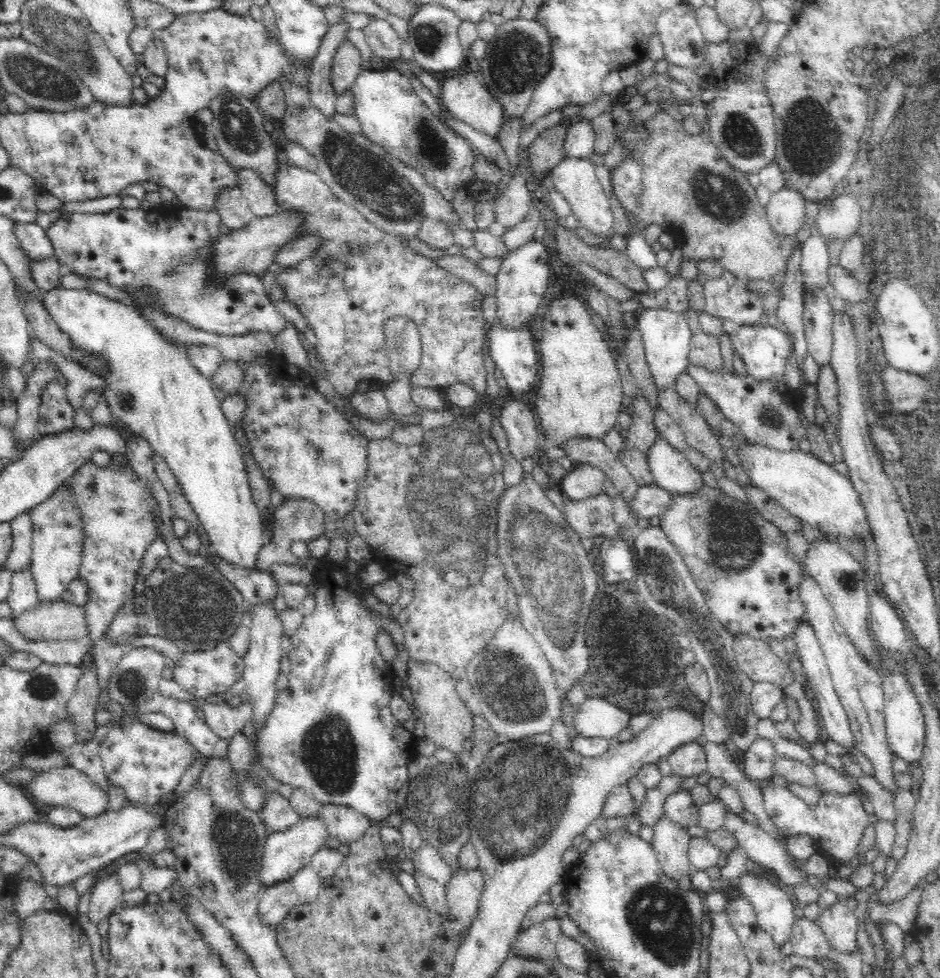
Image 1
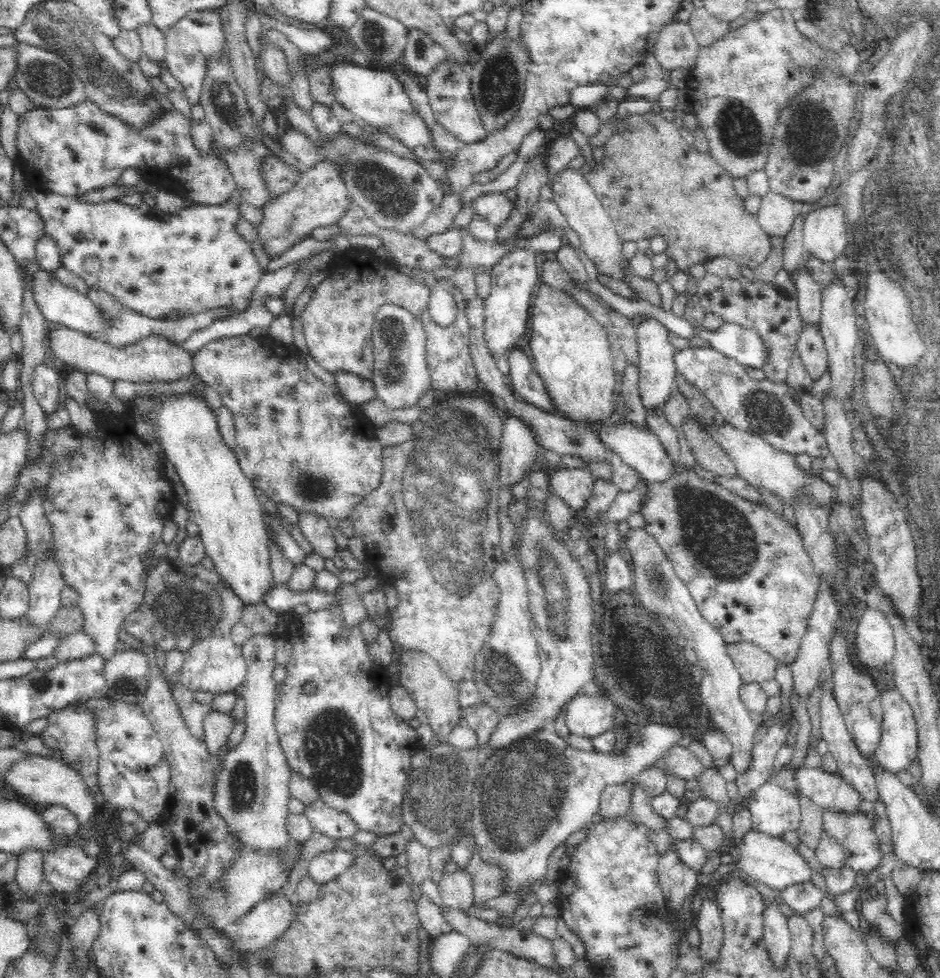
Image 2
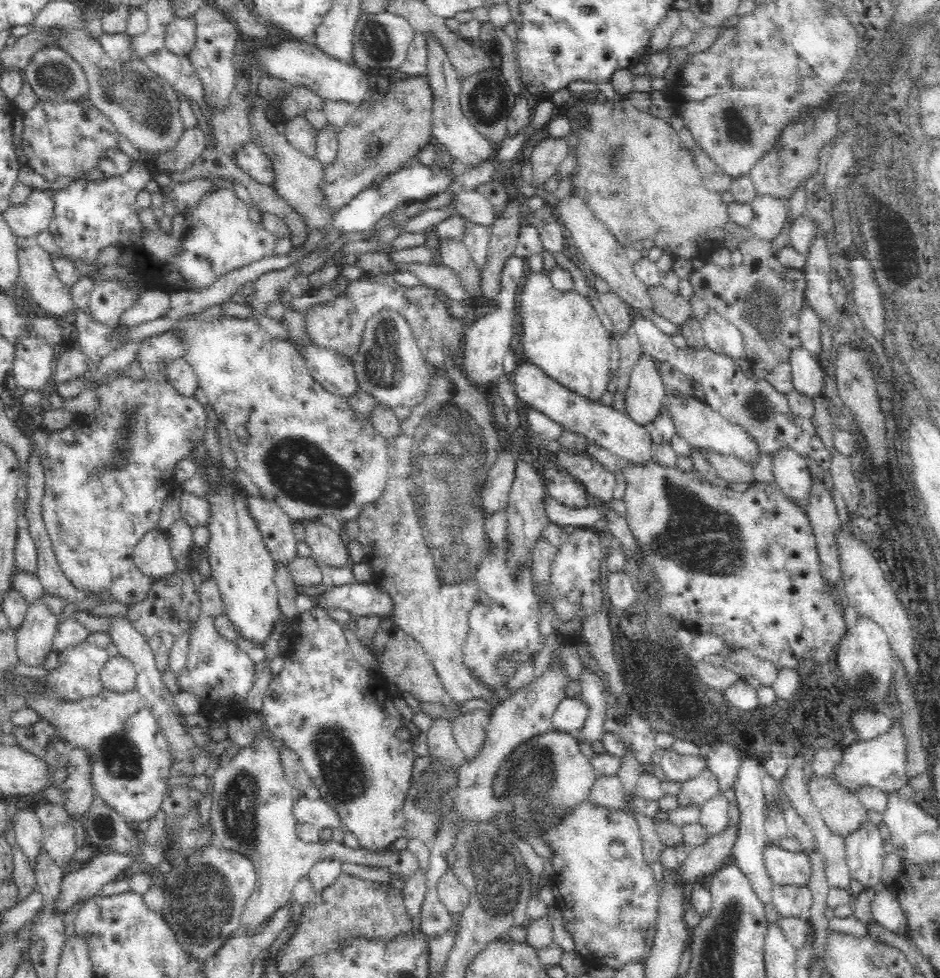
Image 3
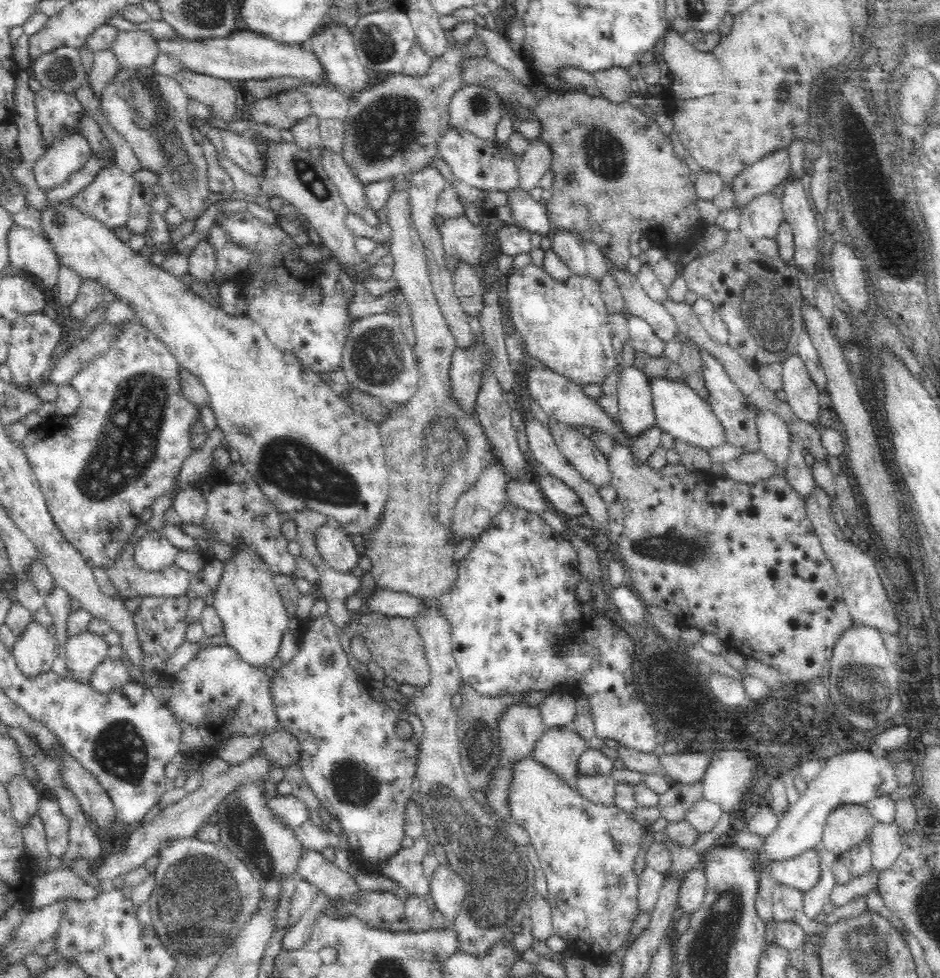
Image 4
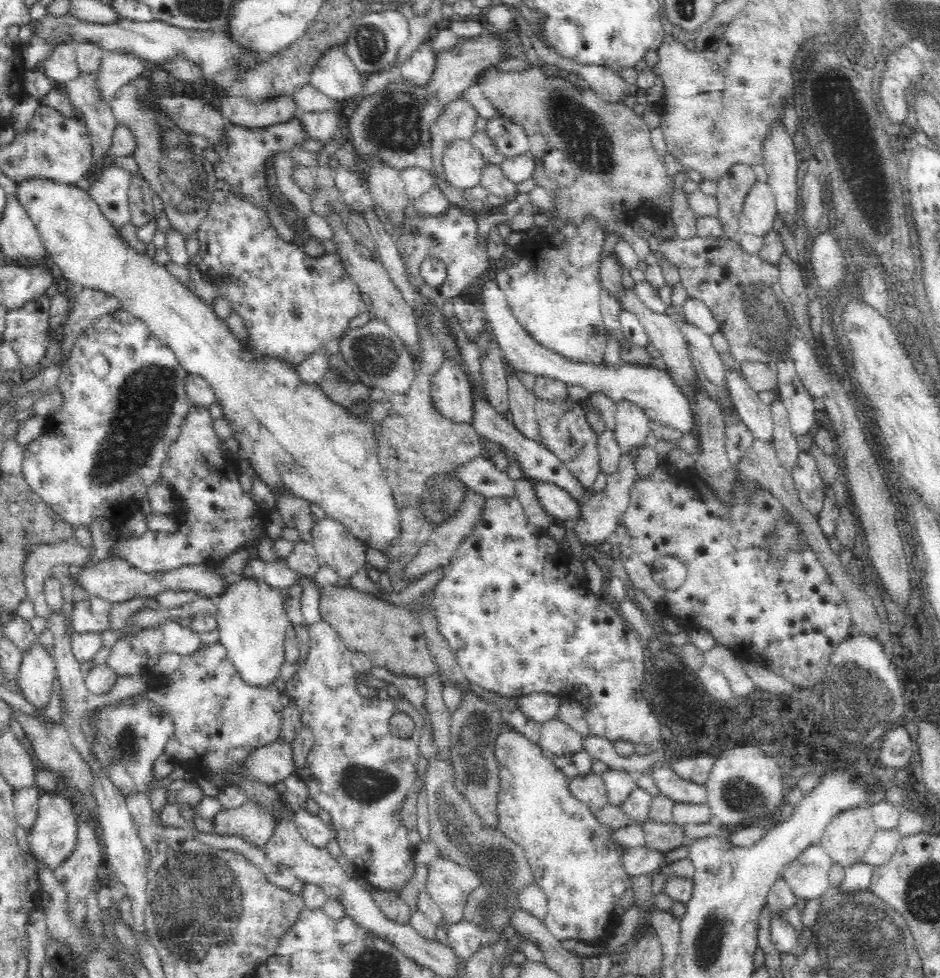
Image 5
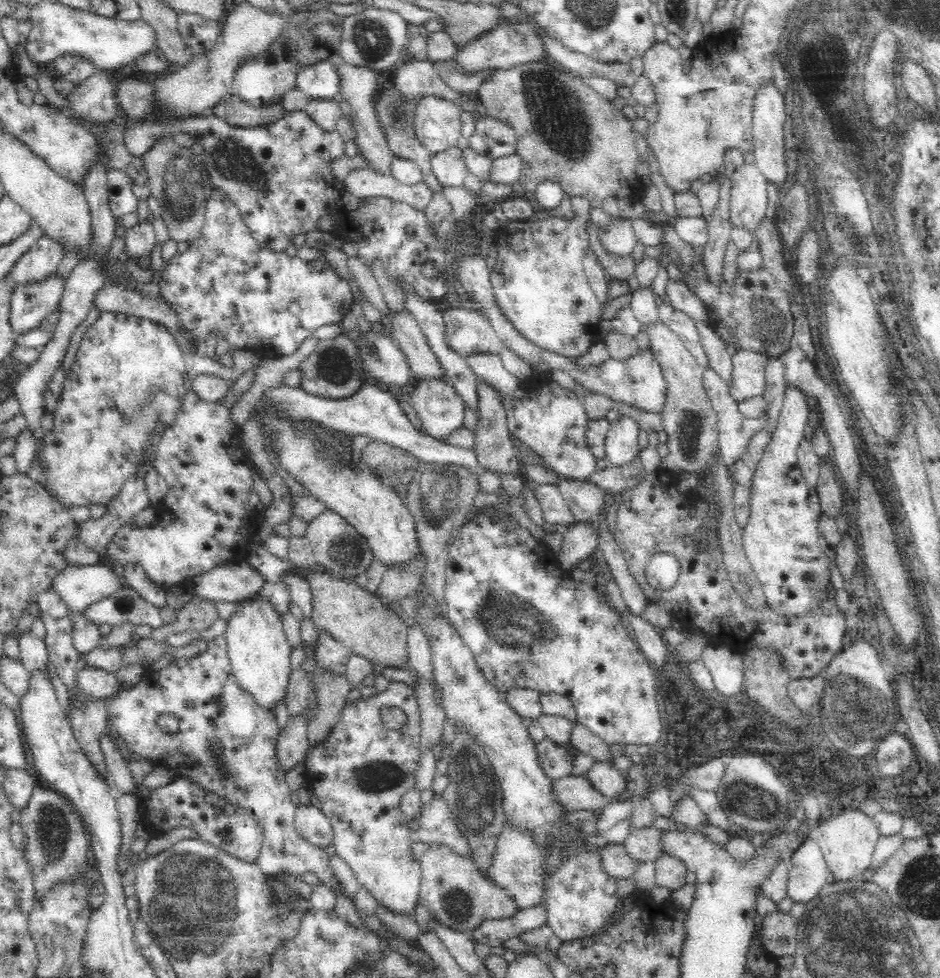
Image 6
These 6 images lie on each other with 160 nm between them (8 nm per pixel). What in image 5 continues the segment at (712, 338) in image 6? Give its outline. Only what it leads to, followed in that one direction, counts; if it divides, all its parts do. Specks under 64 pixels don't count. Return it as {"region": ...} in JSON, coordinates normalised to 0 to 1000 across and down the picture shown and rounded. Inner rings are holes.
{"region":[[[770,373],[769,385],[780,418],[801,444],[801,448],[821,451],[822,434],[819,418],[807,409],[805,401],[796,395],[788,379],[783,375]]]}

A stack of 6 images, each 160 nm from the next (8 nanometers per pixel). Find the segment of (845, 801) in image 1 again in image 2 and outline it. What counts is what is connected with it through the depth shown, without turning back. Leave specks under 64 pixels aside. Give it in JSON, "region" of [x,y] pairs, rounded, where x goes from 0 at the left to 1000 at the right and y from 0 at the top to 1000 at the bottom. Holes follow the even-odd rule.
{"region":[[[821,798],[800,810],[796,823],[802,849],[829,856],[834,849],[849,847],[852,835],[849,814],[838,811]],[[877,829],[876,847],[885,852],[898,866],[905,892],[923,896],[932,888],[937,888],[940,877],[936,871],[937,861],[928,847],[928,838],[916,829],[903,835]]]}

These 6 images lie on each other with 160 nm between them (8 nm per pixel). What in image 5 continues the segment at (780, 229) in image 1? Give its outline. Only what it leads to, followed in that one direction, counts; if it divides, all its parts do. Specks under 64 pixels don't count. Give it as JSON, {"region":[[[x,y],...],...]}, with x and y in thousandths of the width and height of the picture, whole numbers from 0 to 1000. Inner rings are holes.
{"region":[[[802,183],[794,195],[785,222],[787,238],[812,242],[821,235],[826,223],[824,200],[815,186]]]}

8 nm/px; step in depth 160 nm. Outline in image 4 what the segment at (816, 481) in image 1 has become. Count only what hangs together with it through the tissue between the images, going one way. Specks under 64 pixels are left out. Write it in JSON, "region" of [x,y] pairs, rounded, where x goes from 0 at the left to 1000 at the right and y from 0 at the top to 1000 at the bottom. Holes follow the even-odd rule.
{"region":[[[704,383],[688,385],[688,393],[690,393],[696,420],[696,436],[711,442],[718,449],[723,449],[738,456],[743,455],[751,461],[753,458],[770,454],[768,436],[759,419],[733,395],[730,395],[726,390],[704,385]]]}

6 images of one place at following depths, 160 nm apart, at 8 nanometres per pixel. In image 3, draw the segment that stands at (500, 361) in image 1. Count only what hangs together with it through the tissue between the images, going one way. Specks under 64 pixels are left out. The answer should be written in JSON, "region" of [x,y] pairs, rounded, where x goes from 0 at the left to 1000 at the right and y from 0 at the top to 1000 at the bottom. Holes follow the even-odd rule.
{"region":[[[564,370],[550,374],[545,381],[548,404],[567,419],[573,419],[593,431],[600,440],[618,445],[659,466],[661,471],[684,473],[694,469],[691,447],[685,436],[677,434],[667,422],[653,419],[647,413],[623,407],[615,400],[590,393],[585,383]]]}

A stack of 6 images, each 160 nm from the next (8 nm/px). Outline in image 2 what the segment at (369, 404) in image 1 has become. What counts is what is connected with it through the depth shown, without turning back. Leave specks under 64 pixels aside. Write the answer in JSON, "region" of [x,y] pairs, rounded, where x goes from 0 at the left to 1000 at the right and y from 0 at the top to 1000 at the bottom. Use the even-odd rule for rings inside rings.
{"region":[[[356,378],[352,381],[353,389],[360,397],[360,403],[372,413],[391,411],[391,409],[396,409],[396,406],[399,406],[394,388],[366,378]]]}

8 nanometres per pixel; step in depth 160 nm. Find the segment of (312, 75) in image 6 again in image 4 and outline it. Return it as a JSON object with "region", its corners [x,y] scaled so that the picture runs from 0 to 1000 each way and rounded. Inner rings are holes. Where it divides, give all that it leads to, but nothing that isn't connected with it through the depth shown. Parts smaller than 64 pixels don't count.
{"region":[[[352,26],[344,30],[338,36],[334,35],[328,44],[343,75],[345,75],[344,86],[351,91],[366,97],[380,97],[391,89],[391,73],[387,71],[381,60],[373,33],[360,26]]]}

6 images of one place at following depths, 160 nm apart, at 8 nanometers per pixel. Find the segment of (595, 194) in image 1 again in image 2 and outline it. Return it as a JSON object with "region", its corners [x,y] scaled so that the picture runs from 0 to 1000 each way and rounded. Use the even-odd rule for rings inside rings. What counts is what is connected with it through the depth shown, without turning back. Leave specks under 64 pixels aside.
{"region":[[[601,173],[589,182],[584,182],[583,188],[587,191],[588,206],[594,210],[606,233],[615,239],[617,254],[633,270],[634,276],[651,286],[666,289],[666,278],[671,276],[671,272],[669,265],[662,259],[663,245],[655,237],[653,228],[645,219],[639,207],[620,183],[620,178],[611,173]]]}

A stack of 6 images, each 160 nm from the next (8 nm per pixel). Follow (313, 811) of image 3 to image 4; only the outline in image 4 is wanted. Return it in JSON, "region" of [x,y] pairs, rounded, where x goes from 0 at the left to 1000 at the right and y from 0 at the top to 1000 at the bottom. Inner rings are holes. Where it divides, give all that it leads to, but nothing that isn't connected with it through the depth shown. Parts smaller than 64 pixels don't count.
{"region":[[[294,812],[282,820],[282,825],[297,835],[299,842],[309,849],[315,849],[327,838],[327,827],[324,821],[317,818],[315,814],[300,814]]]}

